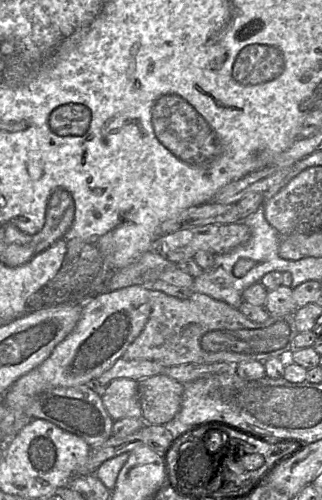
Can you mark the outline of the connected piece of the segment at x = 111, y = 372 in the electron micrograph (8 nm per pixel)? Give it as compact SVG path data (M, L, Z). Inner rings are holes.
M119 358L104 371L93 383L95 389L105 388L111 381L119 378L139 381L143 378L162 374L164 366L158 362L146 359L125 360Z

